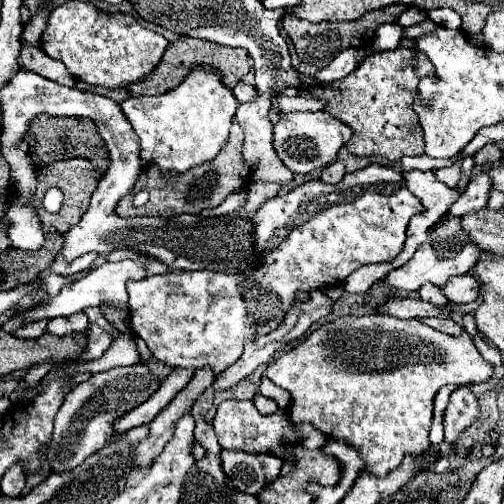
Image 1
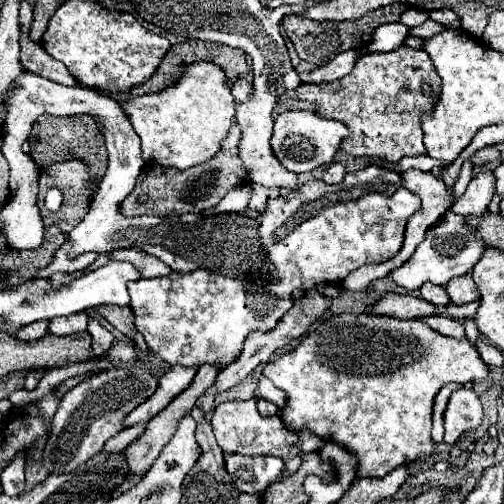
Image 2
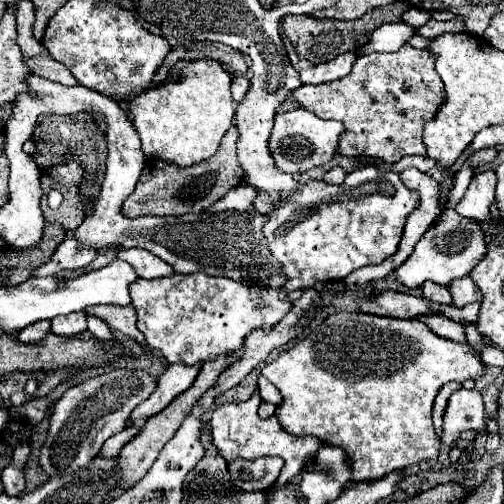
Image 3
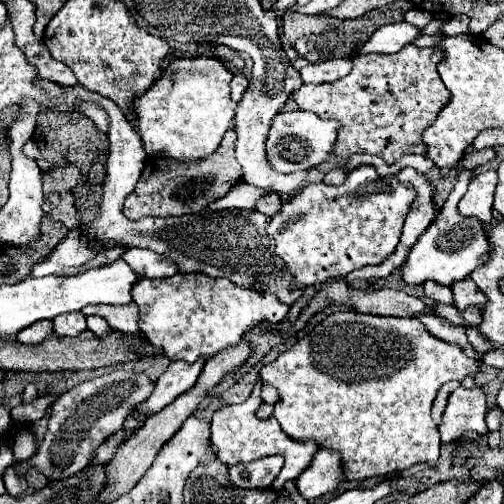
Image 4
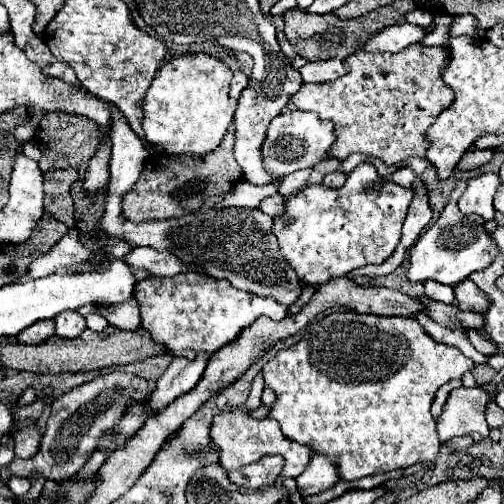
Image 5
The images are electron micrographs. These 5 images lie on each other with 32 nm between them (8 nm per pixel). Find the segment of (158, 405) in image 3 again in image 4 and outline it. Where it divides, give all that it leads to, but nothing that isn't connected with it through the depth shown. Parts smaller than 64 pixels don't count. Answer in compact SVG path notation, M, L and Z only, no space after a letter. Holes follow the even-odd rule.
M182 360L172 362L166 368L166 372L158 378L156 388L150 394L150 398L136 406L138 416L146 418L166 408L172 400L176 400L180 394L184 394L188 388L196 384L196 378L200 376L202 368L204 368L204 360L198 360L194 364L186 364Z

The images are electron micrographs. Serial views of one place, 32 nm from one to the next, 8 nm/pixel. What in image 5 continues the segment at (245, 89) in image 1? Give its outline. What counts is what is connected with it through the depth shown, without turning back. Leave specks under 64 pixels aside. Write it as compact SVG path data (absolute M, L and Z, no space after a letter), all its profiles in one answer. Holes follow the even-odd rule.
M236 70L234 72L234 78L232 78L232 84L230 84L230 98L232 100L238 100L240 98L240 94L242 94L242 90L246 88L246 84L248 84L248 76L244 74L244 72L240 72L240 70Z

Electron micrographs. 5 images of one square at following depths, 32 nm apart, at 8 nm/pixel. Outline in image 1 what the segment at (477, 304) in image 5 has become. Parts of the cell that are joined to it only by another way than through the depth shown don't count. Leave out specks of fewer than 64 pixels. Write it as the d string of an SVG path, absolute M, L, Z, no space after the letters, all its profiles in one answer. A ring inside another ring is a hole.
M464 274L464 276L456 276L452 280L448 280L448 284L444 286L444 294L450 302L454 304L468 304L474 302L478 298L480 292L480 284L474 280L474 276Z

